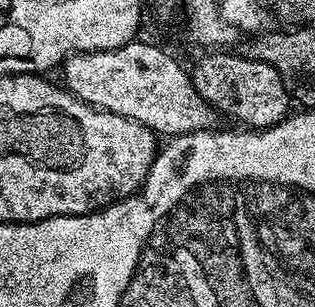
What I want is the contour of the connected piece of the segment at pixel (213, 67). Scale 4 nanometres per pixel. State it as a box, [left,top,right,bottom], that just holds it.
[191,50,293,130]

